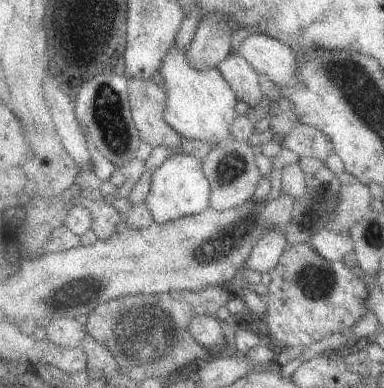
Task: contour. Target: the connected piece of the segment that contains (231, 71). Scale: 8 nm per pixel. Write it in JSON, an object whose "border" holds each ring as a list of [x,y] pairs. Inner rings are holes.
{"border":[[[231,54],[218,67],[234,87],[242,105],[254,108],[266,100],[261,76],[245,56]]]}

